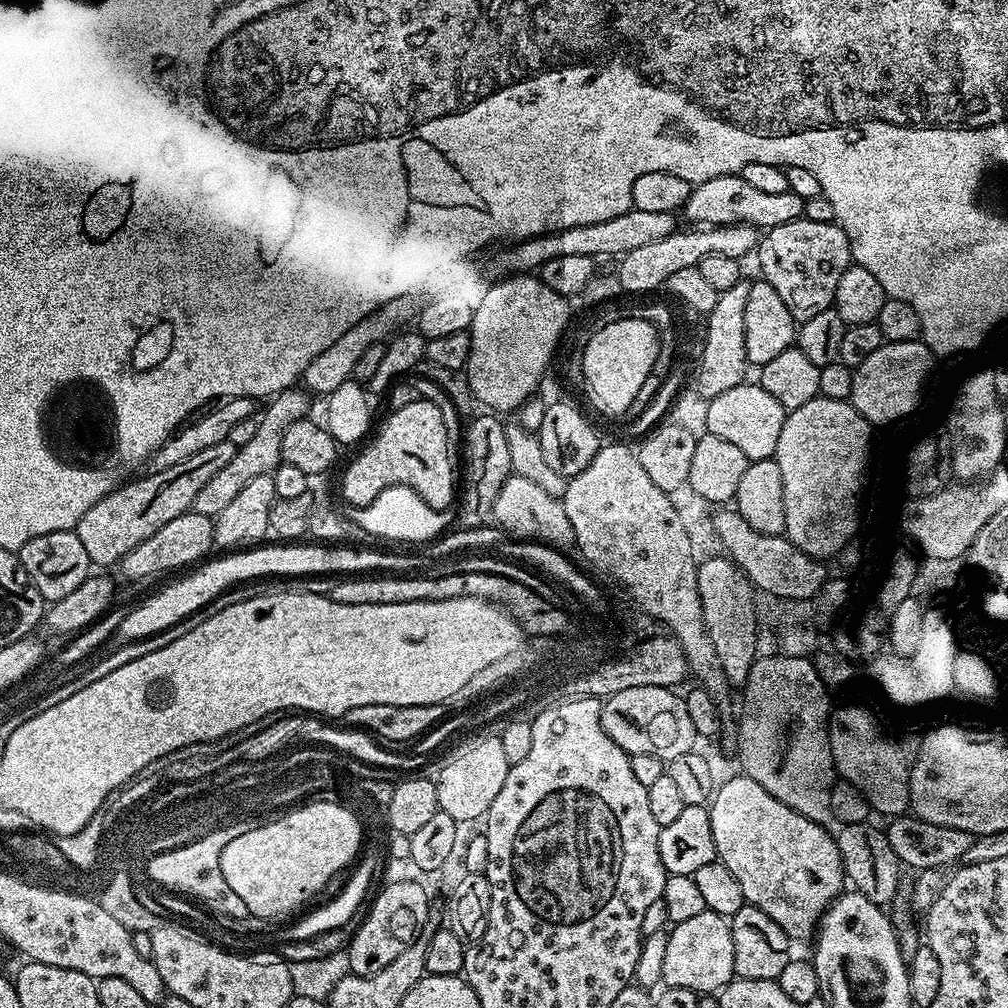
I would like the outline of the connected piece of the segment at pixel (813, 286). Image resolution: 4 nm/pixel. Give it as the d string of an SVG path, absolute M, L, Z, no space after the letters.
M803 218L767 229L758 240L759 256L759 275L774 286L797 322L833 307L838 278L853 263L848 236L839 224Z

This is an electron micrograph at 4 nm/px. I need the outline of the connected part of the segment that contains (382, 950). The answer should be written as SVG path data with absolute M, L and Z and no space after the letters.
M396 880L388 884L376 897L371 897L364 921L359 921L352 941L348 943L346 951L349 954L349 973L354 976L369 976L378 974L385 966L390 966L406 946L416 941L422 929L428 923L430 909L428 909L428 892L416 880Z

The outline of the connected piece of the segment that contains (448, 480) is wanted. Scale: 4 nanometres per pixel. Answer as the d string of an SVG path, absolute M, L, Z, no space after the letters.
M420 399L402 410L388 412L385 417L380 433L371 437L372 444L365 443L359 449L361 452L349 462L340 480L345 502L358 509L367 506L388 487L409 487L429 507L451 509L458 496L458 476L452 473L454 461L446 454L442 413L434 407L434 402Z

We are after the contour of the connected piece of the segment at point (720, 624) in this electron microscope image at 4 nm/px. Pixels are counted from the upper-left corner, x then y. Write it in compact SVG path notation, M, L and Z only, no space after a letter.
M727 554L708 556L699 561L698 594L702 598L702 618L706 618L706 634L714 642L714 650L726 670L729 685L743 686L748 682L750 670L758 659L756 653L757 589L748 575Z

